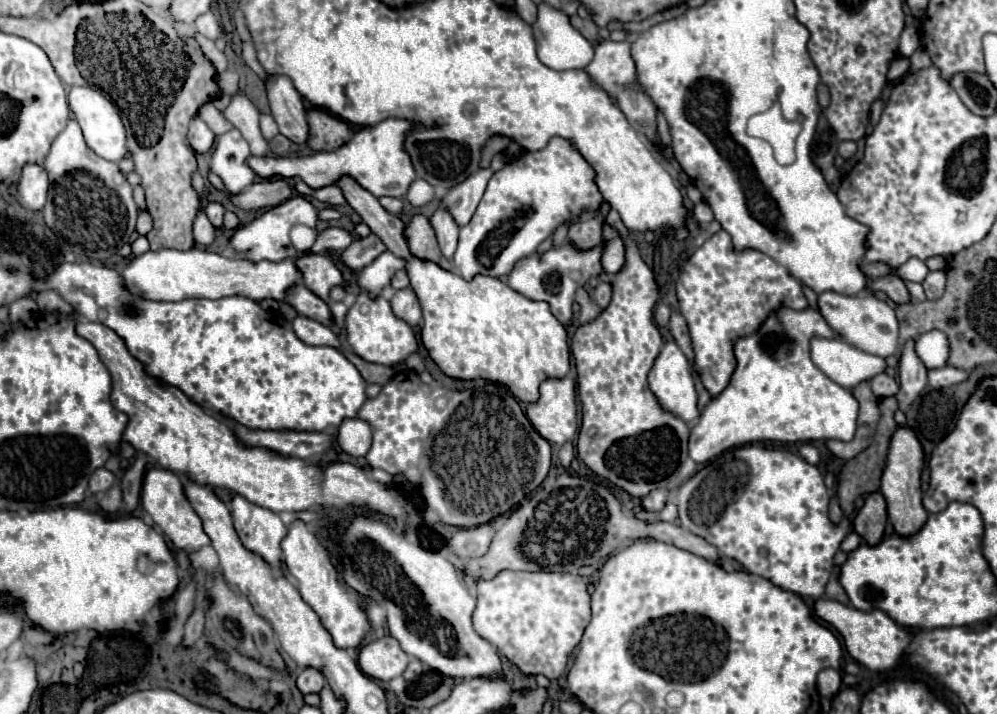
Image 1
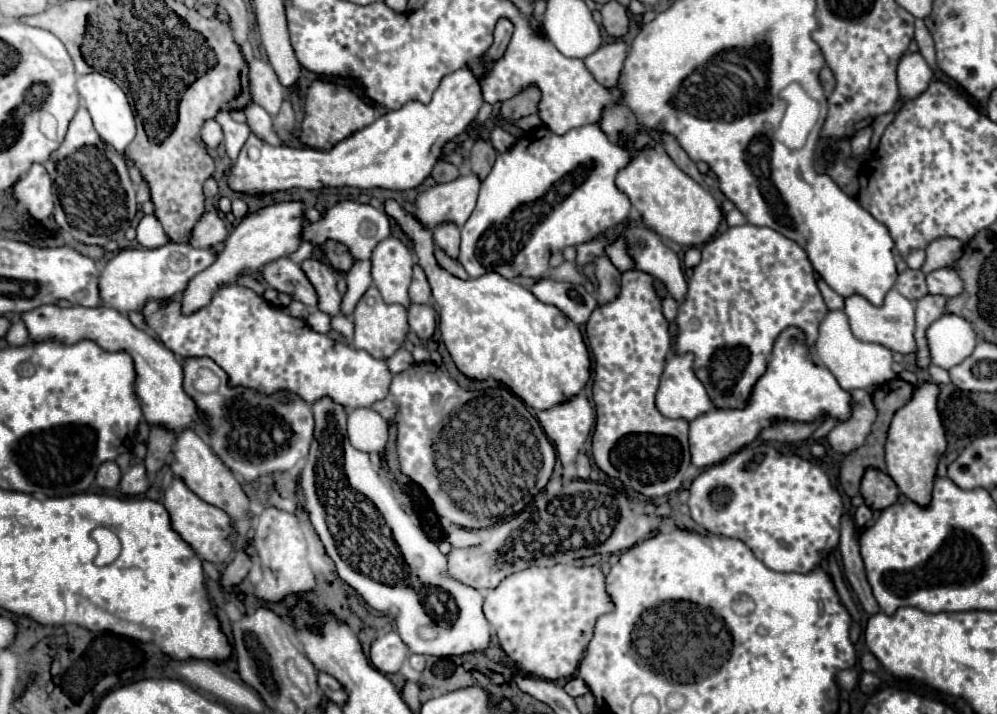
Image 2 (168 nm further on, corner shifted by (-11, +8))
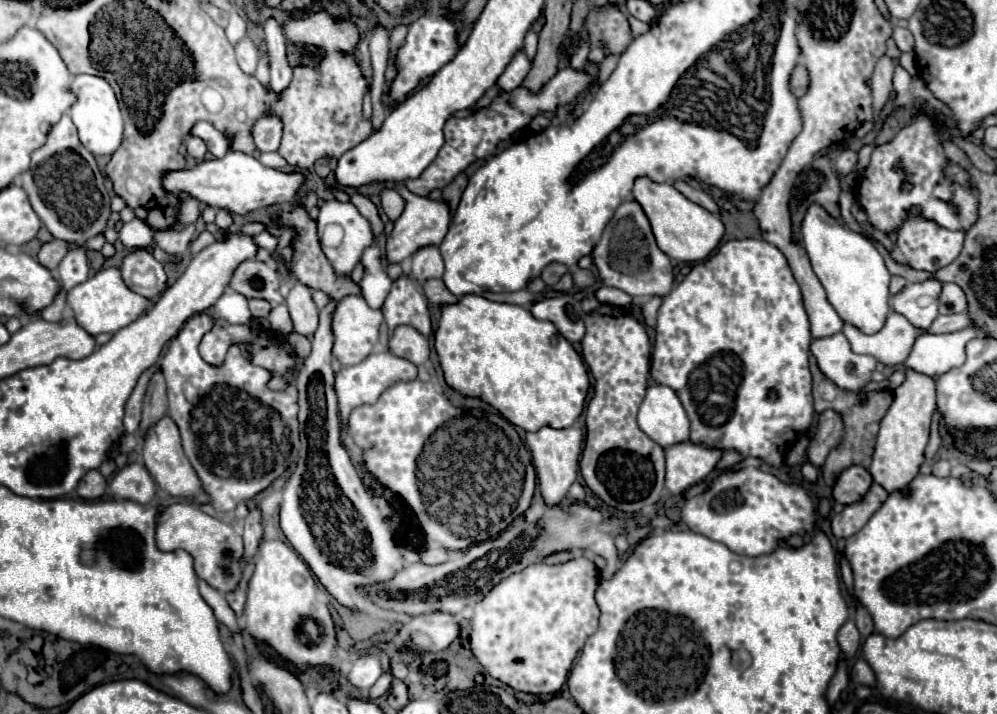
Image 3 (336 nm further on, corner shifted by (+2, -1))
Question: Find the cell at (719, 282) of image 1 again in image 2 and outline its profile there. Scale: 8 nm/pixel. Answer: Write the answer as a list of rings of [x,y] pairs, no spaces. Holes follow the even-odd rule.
[[[743,225],[731,227],[725,233],[703,245],[703,259],[689,277],[689,291],[677,313],[677,353],[693,353],[693,369],[697,379],[705,385],[713,405],[717,409],[745,409],[753,385],[765,373],[767,359],[773,343],[787,327],[797,327],[805,333],[807,347],[817,341],[817,327],[827,313],[827,305],[817,289],[815,271],[807,259],[807,253],[785,235],[771,227]]]

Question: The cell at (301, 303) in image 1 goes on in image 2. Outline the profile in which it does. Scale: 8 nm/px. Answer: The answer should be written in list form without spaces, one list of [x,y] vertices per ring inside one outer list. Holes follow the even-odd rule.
[[[281,257],[281,261],[271,261],[269,265],[263,265],[261,271],[263,283],[271,289],[277,289],[281,293],[287,293],[291,299],[301,301],[309,307],[317,305],[317,293],[301,267],[293,263],[289,257]]]

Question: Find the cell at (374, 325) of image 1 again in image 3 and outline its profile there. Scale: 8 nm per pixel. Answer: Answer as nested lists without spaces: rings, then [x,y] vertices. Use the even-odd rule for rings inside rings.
[[[350,294],[342,298],[332,316],[332,332],[334,332],[334,348],[332,354],[340,360],[342,366],[360,364],[374,348],[380,336],[380,324],[384,322],[382,310],[372,310],[360,294]]]

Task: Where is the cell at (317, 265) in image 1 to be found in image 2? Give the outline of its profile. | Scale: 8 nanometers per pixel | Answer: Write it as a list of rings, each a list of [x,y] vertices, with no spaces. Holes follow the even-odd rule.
[[[305,259],[301,263],[303,273],[307,275],[309,283],[315,287],[317,293],[317,309],[321,309],[323,313],[327,313],[329,317],[339,315],[339,305],[341,305],[341,295],[337,291],[337,281],[335,281],[335,271],[315,259]]]

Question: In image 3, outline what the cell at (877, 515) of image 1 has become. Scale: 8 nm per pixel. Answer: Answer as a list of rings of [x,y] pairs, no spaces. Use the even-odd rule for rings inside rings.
[[[850,466],[844,470],[834,486],[834,500],[848,506],[860,502],[866,492],[872,488],[872,476],[862,466]]]

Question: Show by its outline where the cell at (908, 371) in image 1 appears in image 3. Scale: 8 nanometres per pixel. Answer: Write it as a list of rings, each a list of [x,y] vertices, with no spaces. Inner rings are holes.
[[[932,280],[920,284],[908,284],[900,294],[892,298],[892,308],[902,314],[912,326],[928,330],[938,316],[938,296],[942,284]]]

